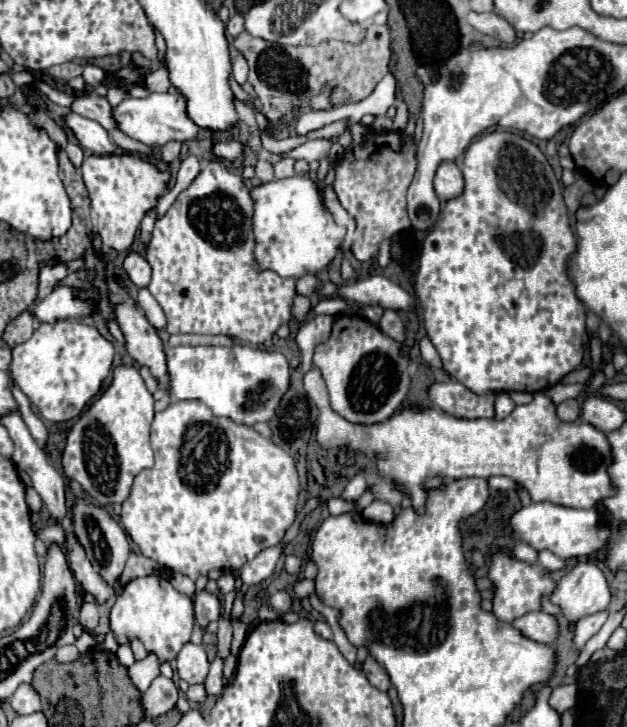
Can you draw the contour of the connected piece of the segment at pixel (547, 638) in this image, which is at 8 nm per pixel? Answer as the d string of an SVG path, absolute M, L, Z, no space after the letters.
M532 611L526 613L524 617L518 617L514 621L514 627L522 631L526 637L538 641L538 643L548 643L554 645L558 639L558 619L554 615L548 615L544 611Z

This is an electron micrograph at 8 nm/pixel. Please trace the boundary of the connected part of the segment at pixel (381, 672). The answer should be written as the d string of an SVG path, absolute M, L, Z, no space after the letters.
M368 655L368 659L364 661L362 669L364 669L368 681L370 681L374 687L378 687L380 691L388 691L388 687L390 687L390 677L388 677L386 669L384 669L374 657Z

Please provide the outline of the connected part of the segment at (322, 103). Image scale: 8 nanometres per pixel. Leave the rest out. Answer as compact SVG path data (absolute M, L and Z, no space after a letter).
M326 87L324 93L320 93L320 95L316 95L316 97L312 99L310 109L320 111L320 109L330 109L330 107L332 107L332 103L330 103L330 87Z

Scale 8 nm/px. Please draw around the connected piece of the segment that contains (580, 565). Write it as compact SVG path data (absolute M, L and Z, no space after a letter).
M578 561L576 567L558 581L550 601L562 607L562 613L570 623L576 623L580 617L608 607L608 581L596 563Z

